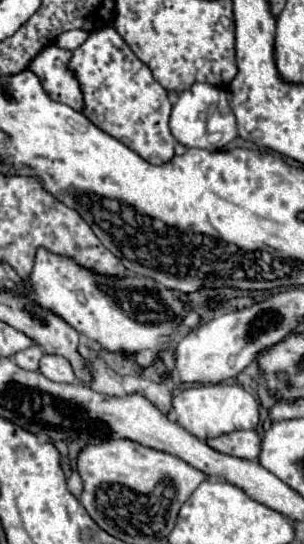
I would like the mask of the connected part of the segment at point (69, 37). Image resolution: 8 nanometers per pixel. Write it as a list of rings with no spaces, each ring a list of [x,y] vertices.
[[[72,30],[72,32],[62,32],[56,40],[56,44],[60,48],[68,48],[68,50],[74,50],[78,48],[80,44],[84,44],[84,40],[88,38],[88,32],[86,30]]]

